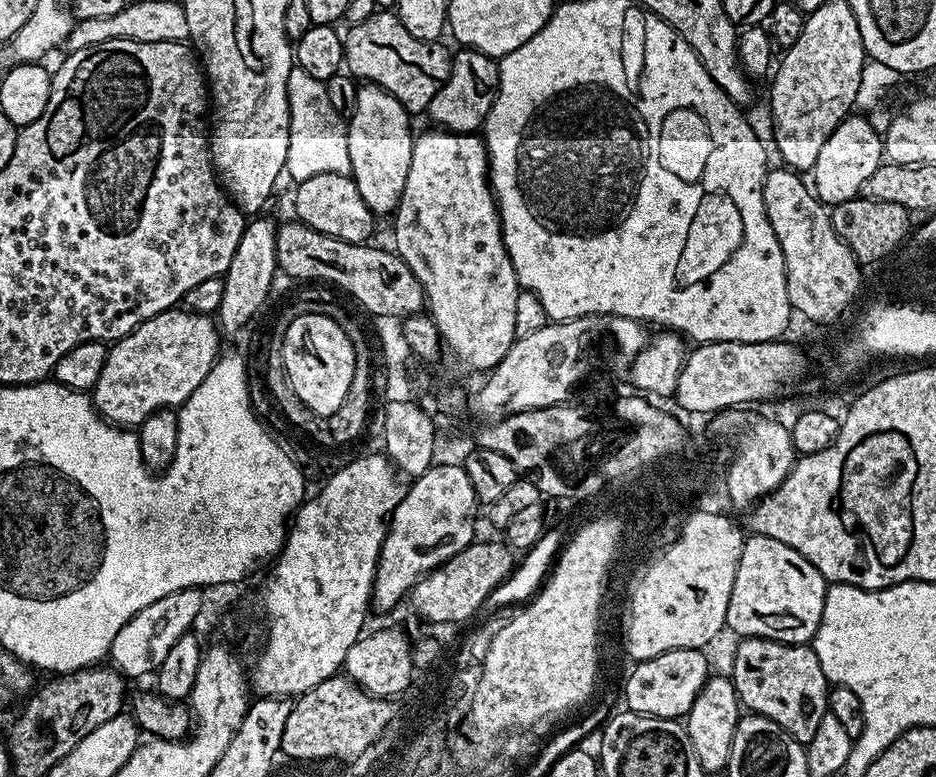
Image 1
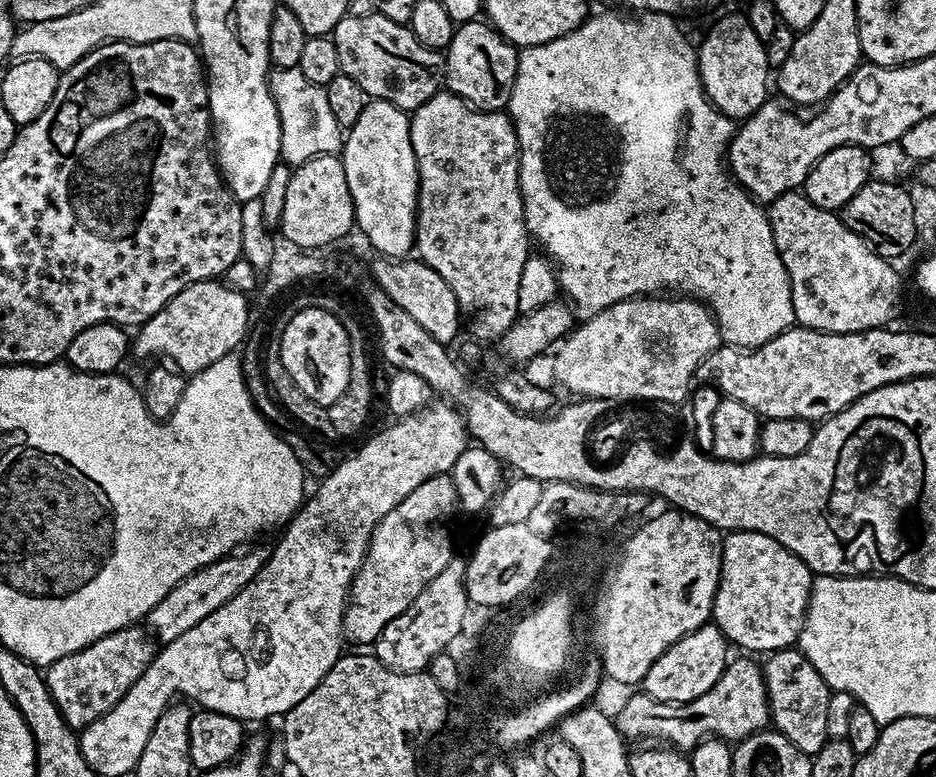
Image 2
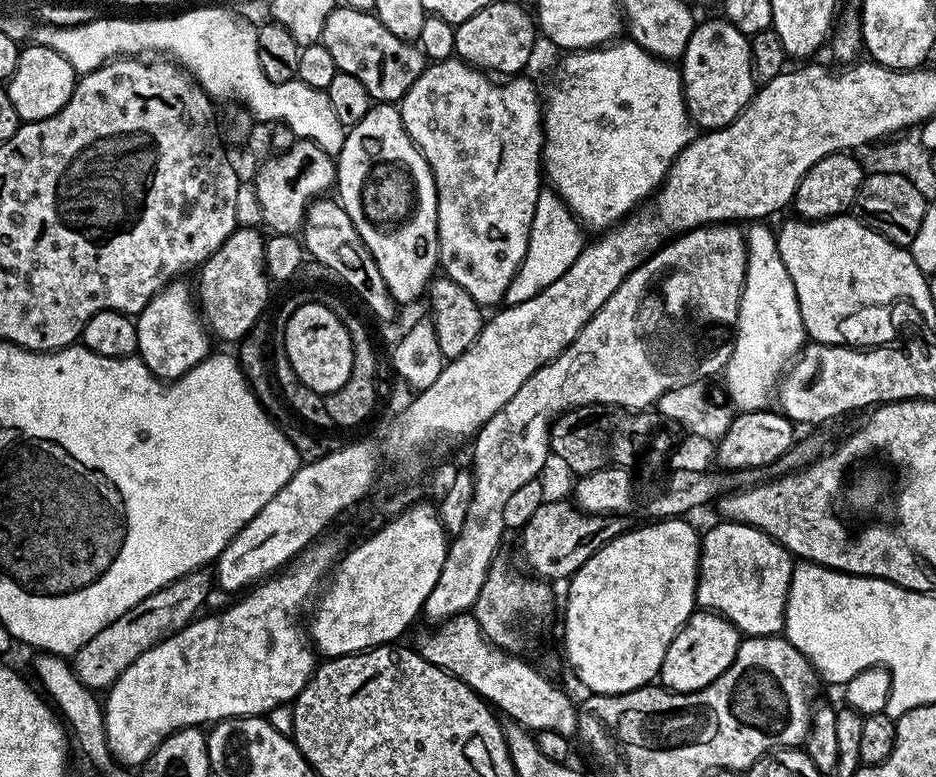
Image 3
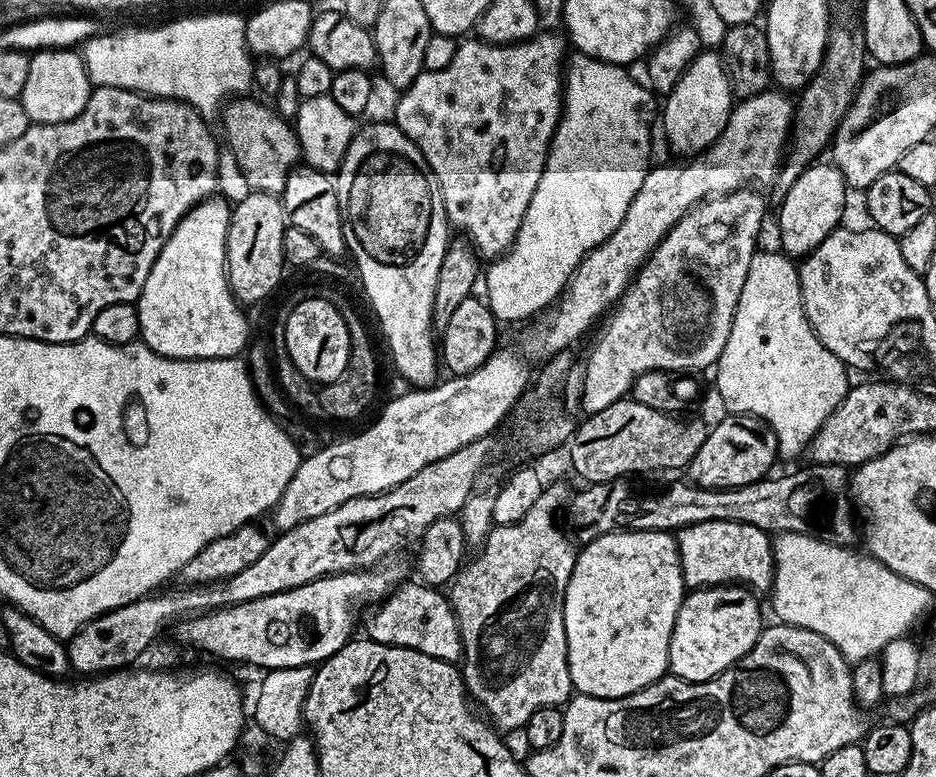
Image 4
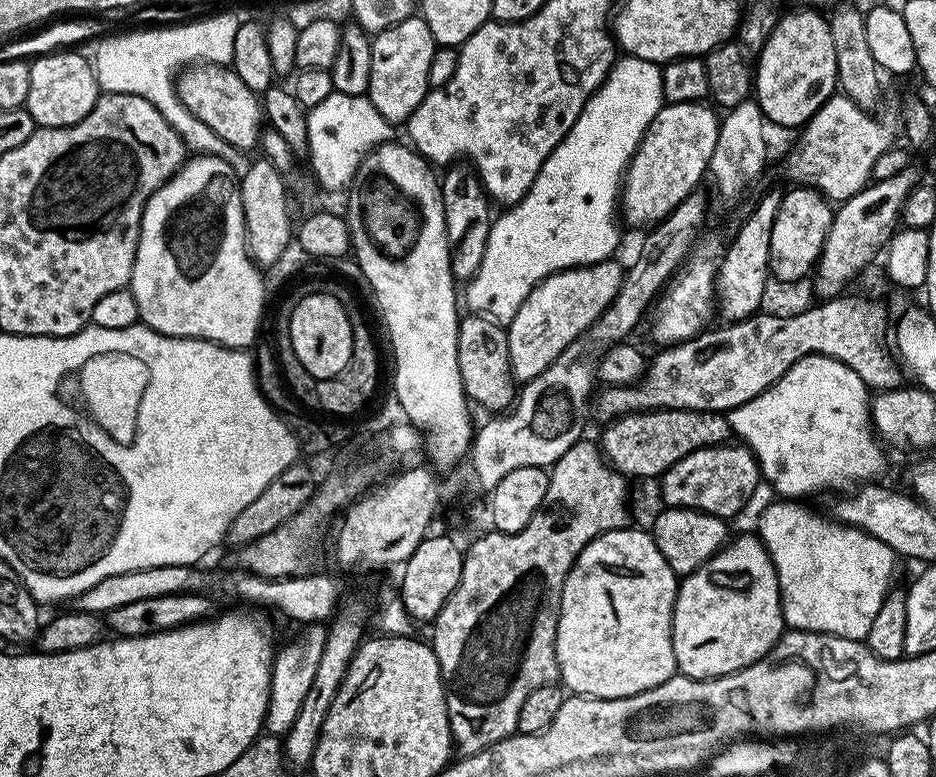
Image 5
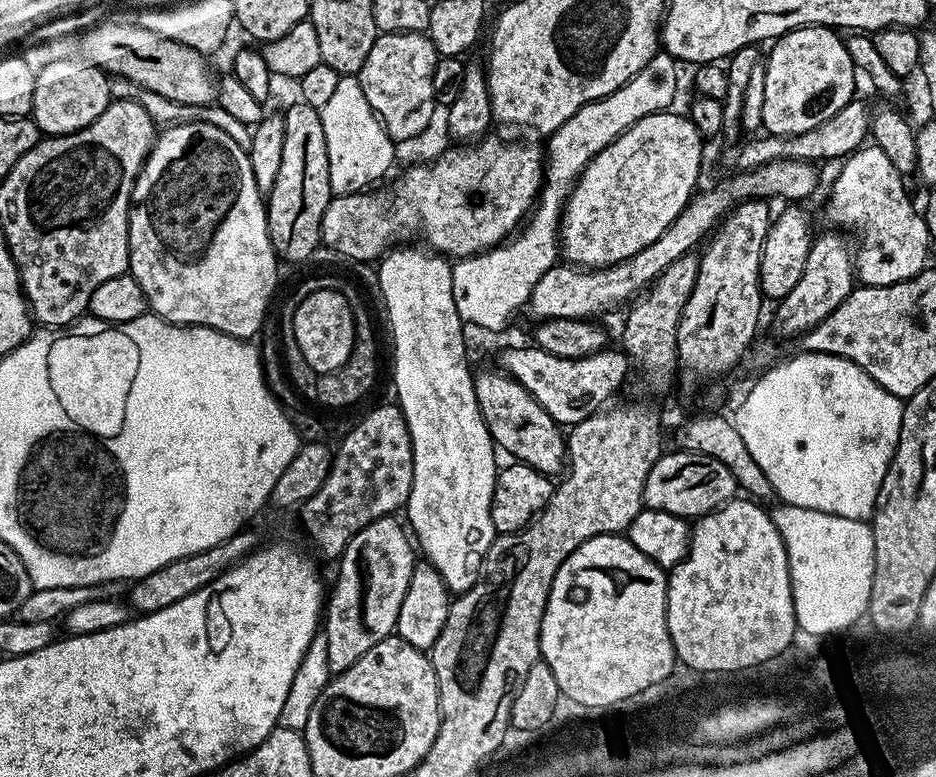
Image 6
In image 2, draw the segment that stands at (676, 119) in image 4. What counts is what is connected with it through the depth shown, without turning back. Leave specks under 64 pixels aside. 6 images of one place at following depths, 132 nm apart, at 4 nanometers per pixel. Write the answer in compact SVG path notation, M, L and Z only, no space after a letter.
M728 12L698 44L696 65L709 102L734 122L743 122L769 99L770 69L764 41L750 30L747 15Z

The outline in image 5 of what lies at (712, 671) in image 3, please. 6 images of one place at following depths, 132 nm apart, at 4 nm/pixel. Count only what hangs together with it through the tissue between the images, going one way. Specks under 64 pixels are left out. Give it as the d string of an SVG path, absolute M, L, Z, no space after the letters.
M733 535L701 568L679 581L676 605L672 611L672 645L676 667L683 675L695 680L729 676L739 668L750 666L755 660L761 660L779 642L785 631L778 574L759 535Z

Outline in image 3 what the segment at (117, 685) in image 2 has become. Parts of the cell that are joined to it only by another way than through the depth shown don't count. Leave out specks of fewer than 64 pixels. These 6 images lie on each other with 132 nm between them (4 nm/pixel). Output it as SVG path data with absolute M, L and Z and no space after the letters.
M197 570L187 572L182 578L162 586L154 594L142 598L138 606L126 610L122 618L110 622L86 646L79 648L74 654L74 667L76 677L84 685L93 690L107 690L123 672L132 665L146 650L150 650L155 644L161 644L166 638L170 638L176 632L182 631L187 624L197 619L200 607L208 596L208 591L213 590L214 580L207 571Z

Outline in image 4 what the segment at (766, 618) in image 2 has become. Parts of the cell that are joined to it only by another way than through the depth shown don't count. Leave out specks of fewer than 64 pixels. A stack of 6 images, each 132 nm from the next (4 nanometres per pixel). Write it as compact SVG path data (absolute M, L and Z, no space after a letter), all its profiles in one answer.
M694 522L694 526L686 526L675 533L682 578L685 589L713 588L715 584L743 584L757 594L767 593L772 587L774 578L774 562L772 561L773 537L769 533L758 530L758 526L750 526L746 522Z

